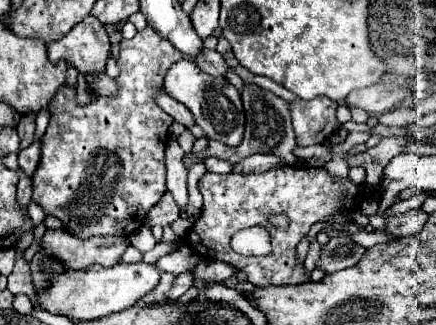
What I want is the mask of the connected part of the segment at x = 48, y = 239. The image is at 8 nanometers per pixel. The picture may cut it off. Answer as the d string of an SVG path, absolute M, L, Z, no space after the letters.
M46 230L40 248L48 250L72 270L86 270L94 264L114 266L128 248L128 238L110 236L82 240L66 230Z

